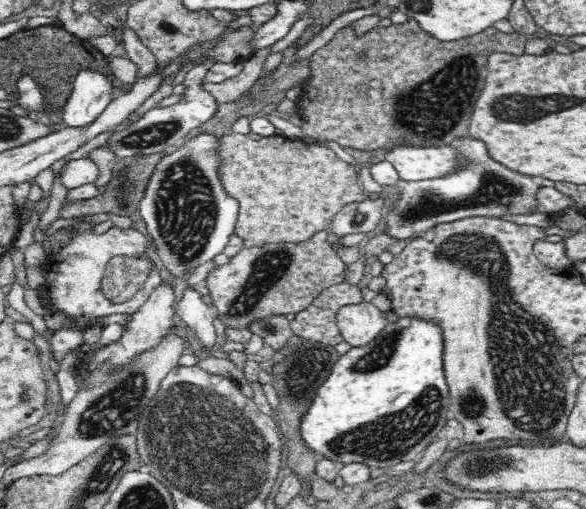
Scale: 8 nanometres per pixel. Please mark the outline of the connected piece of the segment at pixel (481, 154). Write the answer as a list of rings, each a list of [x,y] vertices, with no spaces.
[[[462,136],[458,138],[461,145],[458,149],[458,161],[461,162],[459,170],[454,175],[442,178],[432,178],[432,180],[412,180],[406,182],[402,180],[390,161],[379,161],[370,168],[370,175],[381,186],[387,189],[389,194],[389,205],[385,209],[382,227],[385,227],[382,236],[394,237],[394,239],[405,239],[423,235],[438,224],[454,222],[470,217],[493,217],[506,216],[506,214],[529,214],[534,209],[541,210],[537,202],[536,191],[541,187],[540,178],[520,175],[509,170],[491,159],[485,144],[481,140],[476,140],[472,136]]]

